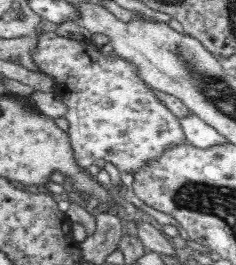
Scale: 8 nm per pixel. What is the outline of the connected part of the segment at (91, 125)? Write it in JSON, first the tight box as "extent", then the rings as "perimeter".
{"extent":[34,32,186,174],"perimeter":[[[54,32],[43,33],[38,37],[39,43],[34,51],[36,64],[55,80],[56,95],[66,103],[68,111],[65,118],[70,124],[69,134],[74,156],[78,164],[88,170],[90,165],[102,157],[108,160],[120,171],[131,171],[132,174],[146,161],[157,158],[168,145],[184,143],[186,137],[178,123],[177,116],[168,107],[155,98],[150,86],[144,84],[136,76],[136,68],[128,62],[122,62],[118,55],[103,58],[101,49],[91,40],[74,42],[56,36]]]}

